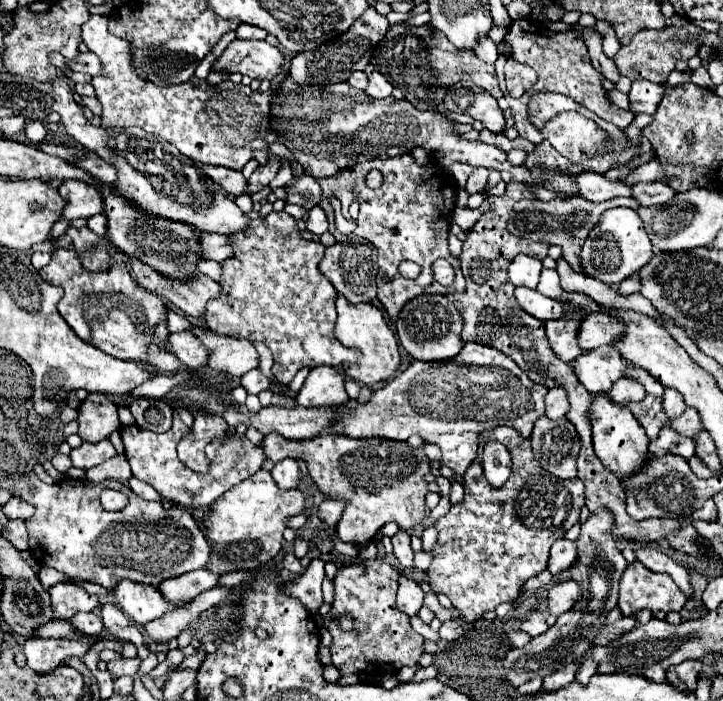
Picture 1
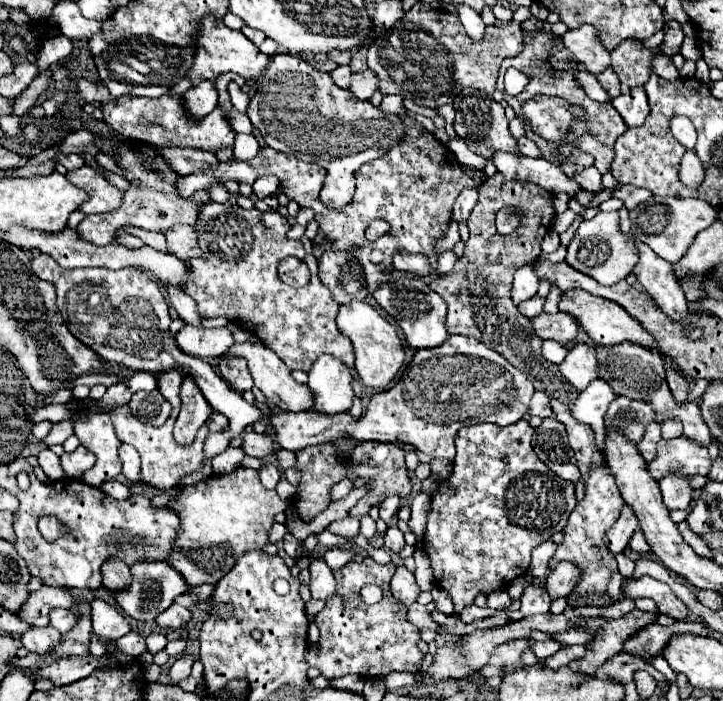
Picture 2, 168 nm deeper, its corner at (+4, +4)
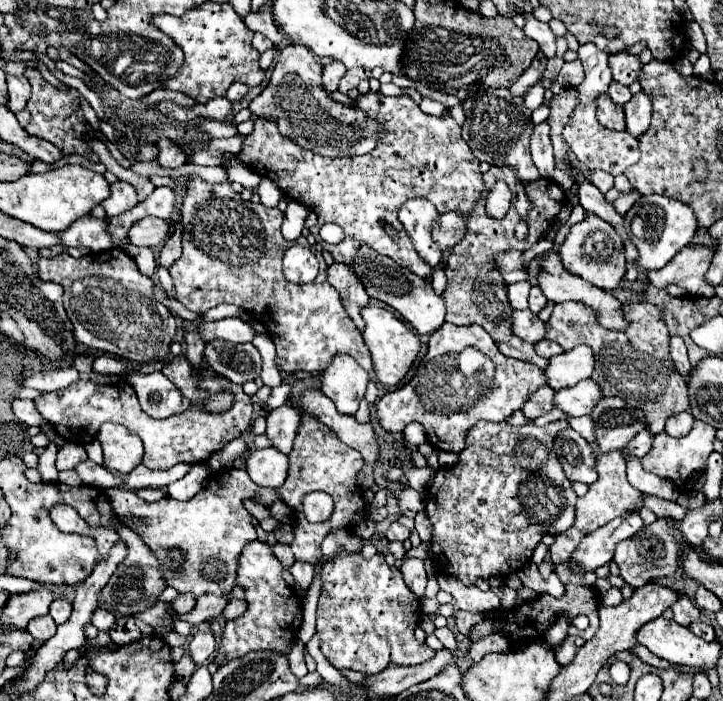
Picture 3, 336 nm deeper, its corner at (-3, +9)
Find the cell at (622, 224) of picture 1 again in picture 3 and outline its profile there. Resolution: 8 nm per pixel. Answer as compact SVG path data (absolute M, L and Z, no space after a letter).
M587 215L581 223L577 223L569 229L567 239L561 245L559 257L561 257L563 267L569 273L579 275L585 281L589 281L591 285L597 285L599 289L605 289L605 291L617 289L627 271L625 247L623 247L621 237L615 233L615 229L607 221L603 221L597 215Z

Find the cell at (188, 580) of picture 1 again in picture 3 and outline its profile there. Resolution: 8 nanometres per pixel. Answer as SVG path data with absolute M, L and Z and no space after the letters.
M117 529L121 541L125 541L127 545L127 557L125 561L117 567L117 571L111 575L109 583L103 587L103 599L107 605L111 605L113 613L117 615L133 615L133 613L141 613L141 611L147 611L151 609L163 589L167 587L165 585L165 579L161 577L161 565L155 557L155 553L151 553L151 549L141 541L141 537L137 537L137 533L133 533L131 529Z

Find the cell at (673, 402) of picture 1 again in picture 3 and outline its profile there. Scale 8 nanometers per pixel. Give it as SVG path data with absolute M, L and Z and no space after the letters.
M671 337L671 359L673 359L677 371L681 373L681 377L685 377L685 381L687 381L693 367L687 359L687 347L685 347L681 337Z

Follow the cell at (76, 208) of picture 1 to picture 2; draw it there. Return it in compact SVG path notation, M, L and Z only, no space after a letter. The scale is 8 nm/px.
M82 166L78 170L70 170L66 174L70 178L70 182L74 182L76 186L82 186L90 200L84 202L80 206L80 210L84 214L100 214L100 212L112 212L122 204L124 198L124 190L118 190L116 186L112 186L102 174L98 174L94 168L90 166Z

